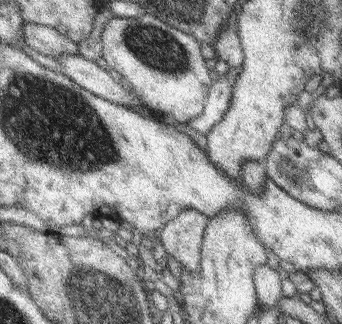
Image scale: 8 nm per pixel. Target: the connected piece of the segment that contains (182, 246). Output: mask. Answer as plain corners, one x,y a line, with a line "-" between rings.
184,210
160,231
165,251
188,271
200,271
203,239
209,221
207,214

